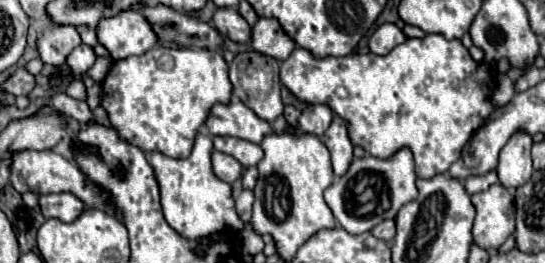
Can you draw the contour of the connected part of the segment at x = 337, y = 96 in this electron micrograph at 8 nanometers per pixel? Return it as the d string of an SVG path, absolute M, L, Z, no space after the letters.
M427 34L425 38L409 38L405 44L393 48L387 56L377 54L349 54L343 58L317 58L305 48L295 48L287 60L281 62L281 82L303 102L331 104L331 110L349 122L349 136L355 146L377 158L389 158L399 148L407 146L415 158L415 172L419 178L443 174L461 156L461 148L473 132L493 112L489 100L489 74L481 72L467 48L459 40L447 40L441 34Z

